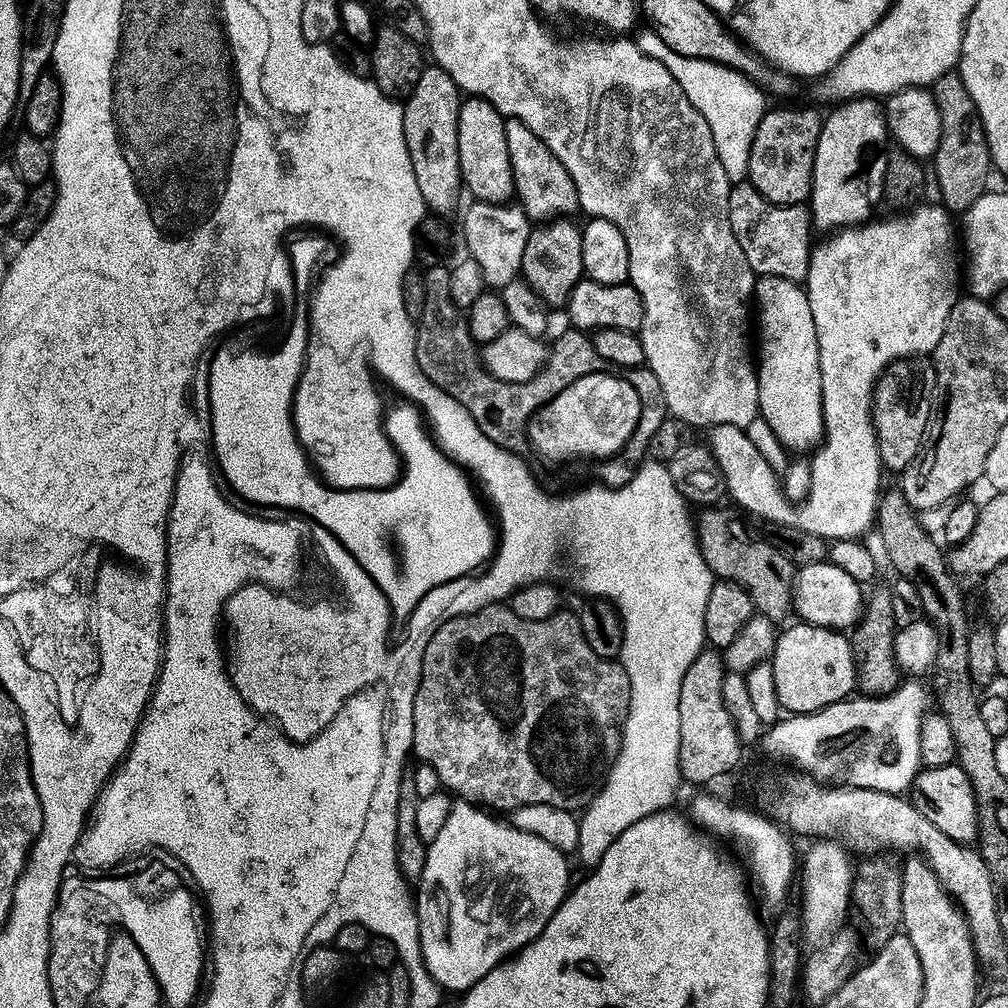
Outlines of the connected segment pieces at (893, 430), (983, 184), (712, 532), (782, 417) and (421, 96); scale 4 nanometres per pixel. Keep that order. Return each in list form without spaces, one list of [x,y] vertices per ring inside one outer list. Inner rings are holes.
[[[908,362],[888,365],[876,382],[872,391],[872,424],[876,427],[876,445],[880,463],[895,474],[903,473],[904,468],[920,455],[920,445],[926,435],[925,425],[916,416],[908,416],[908,391],[912,388],[912,368]]]
[[[955,71],[942,74],[930,86],[934,102],[937,103],[941,118],[941,141],[930,163],[938,174],[938,186],[941,188],[940,200],[943,207],[952,214],[962,214],[983,192],[989,191],[988,175],[993,175],[992,155],[986,142],[984,127],[978,110]]]
[[[705,507],[701,511],[704,513],[695,517],[696,541],[700,544],[702,558],[713,577],[742,586],[742,590],[750,594],[753,609],[759,615],[780,622],[794,608],[794,565],[781,554],[773,541],[771,544],[768,540],[751,536],[747,526],[740,521],[739,511],[731,512],[724,507]]]
[[[761,276],[754,289],[755,307],[760,307],[760,352],[758,348],[758,402],[759,415],[770,424],[770,429],[780,439],[785,449],[804,454],[815,449],[824,435],[824,411],[822,410],[822,378],[818,354],[818,334],[814,330],[814,314],[810,314],[808,293],[797,281],[773,276]]]
[[[425,66],[414,90],[403,101],[404,106],[404,137],[406,150],[410,154],[410,166],[414,170],[414,182],[418,182],[418,190],[424,199],[425,209],[432,206],[452,206],[462,196],[460,167],[458,166],[458,110],[462,93],[460,87],[446,74],[446,70],[435,66]]]

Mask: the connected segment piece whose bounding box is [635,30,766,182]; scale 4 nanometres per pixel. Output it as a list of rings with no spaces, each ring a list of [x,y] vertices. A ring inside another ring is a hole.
[[[644,30],[641,36],[637,35],[635,42],[647,56],[662,62],[662,66],[674,74],[678,86],[682,86],[682,94],[686,94],[694,110],[706,118],[706,126],[710,126],[710,134],[714,134],[714,150],[718,150],[718,158],[722,161],[728,179],[733,182],[743,181],[748,175],[747,163],[750,162],[755,131],[766,111],[765,89],[724,64],[713,64],[711,60],[693,60],[691,56],[678,54],[678,50],[670,50],[670,46],[666,46],[666,42],[662,42],[662,38],[658,38],[658,34],[651,30]]]

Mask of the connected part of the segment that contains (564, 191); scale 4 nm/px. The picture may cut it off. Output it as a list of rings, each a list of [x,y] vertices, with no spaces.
[[[505,119],[506,147],[510,150],[510,166],[514,174],[515,199],[528,215],[529,221],[547,222],[557,216],[573,215],[578,209],[578,194],[566,166],[554,158],[554,150],[520,120]]]

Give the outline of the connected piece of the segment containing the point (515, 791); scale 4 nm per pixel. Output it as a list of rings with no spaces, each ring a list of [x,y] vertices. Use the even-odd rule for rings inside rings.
[[[503,603],[488,604],[484,608],[463,612],[458,618],[450,618],[450,622],[442,622],[442,626],[434,630],[434,638],[426,642],[426,654],[422,654],[420,685],[414,698],[411,755],[417,756],[415,759],[419,763],[432,766],[438,774],[441,785],[461,801],[505,814],[511,813],[516,808],[534,806],[535,803],[548,803],[550,806],[561,807],[562,810],[575,813],[577,810],[587,808],[588,803],[599,792],[600,785],[616,758],[616,752],[620,749],[620,733],[629,706],[630,678],[624,665],[619,659],[598,658],[598,654],[590,650],[586,638],[582,638],[580,617],[575,611],[561,610],[542,622],[530,622],[518,618],[518,614],[514,614],[511,607]]]

